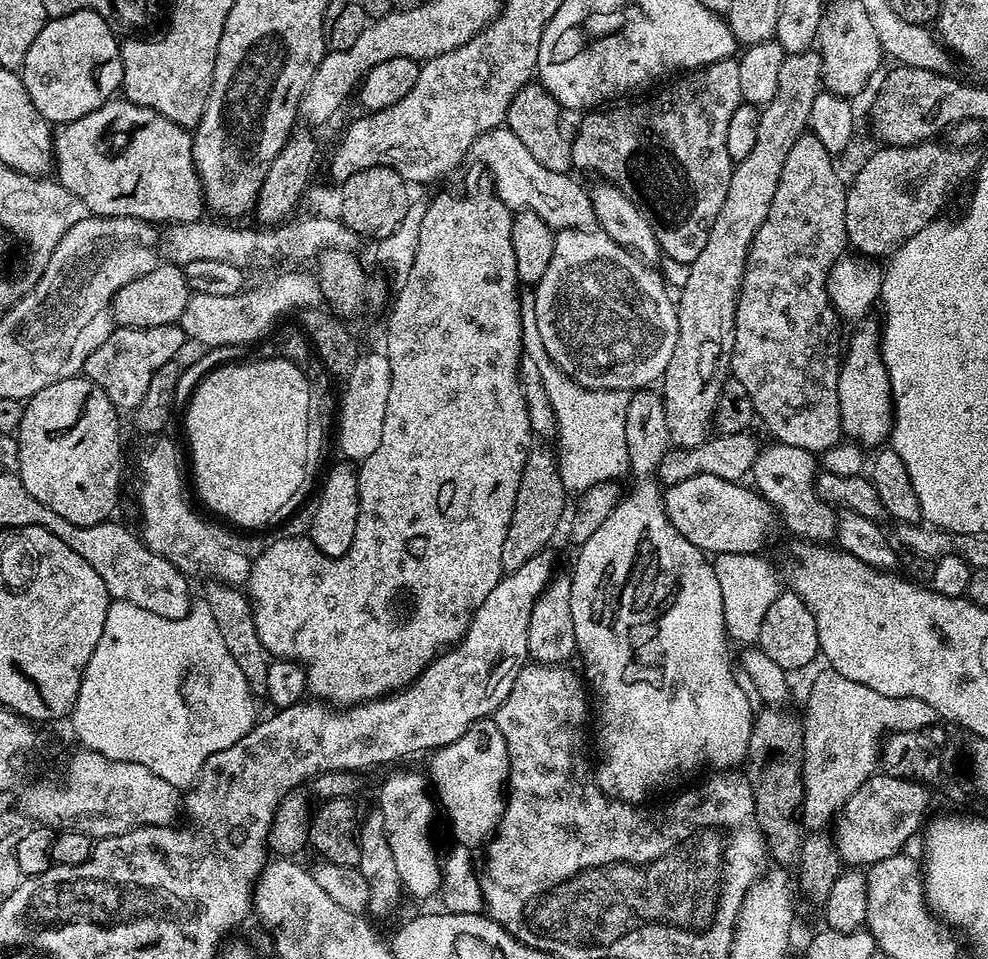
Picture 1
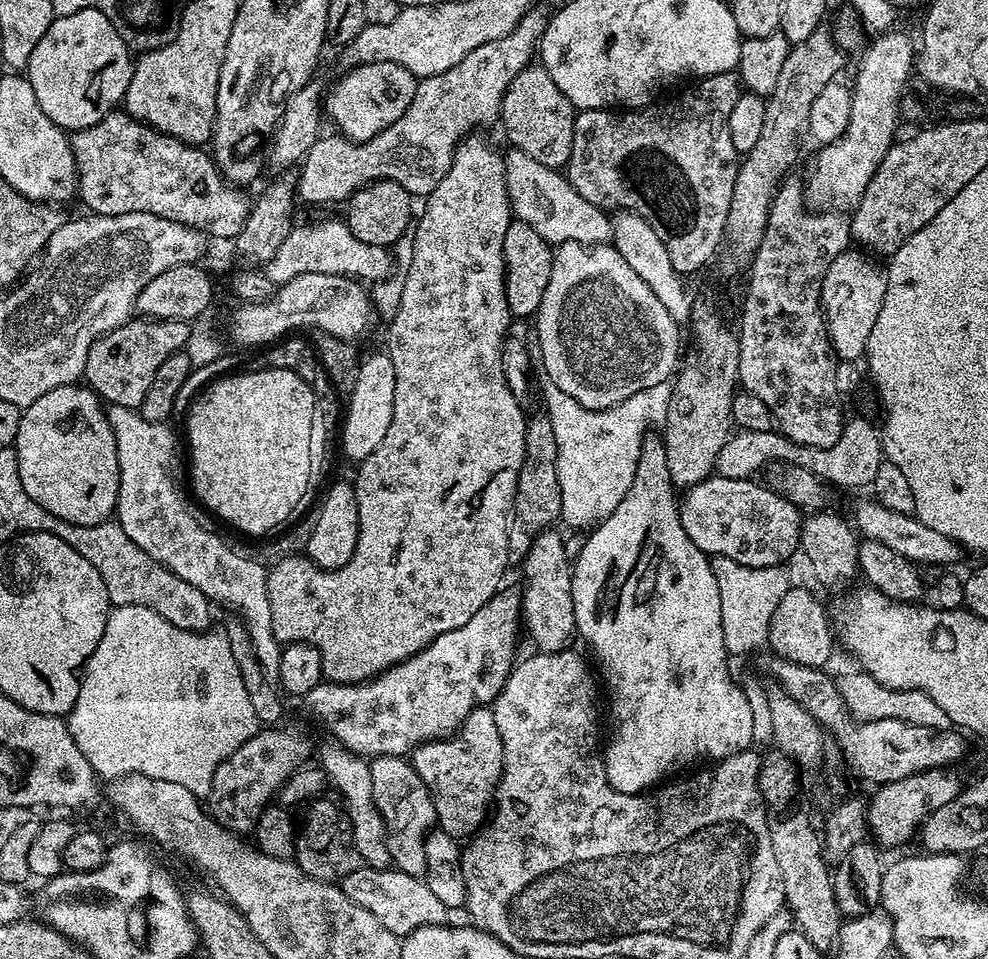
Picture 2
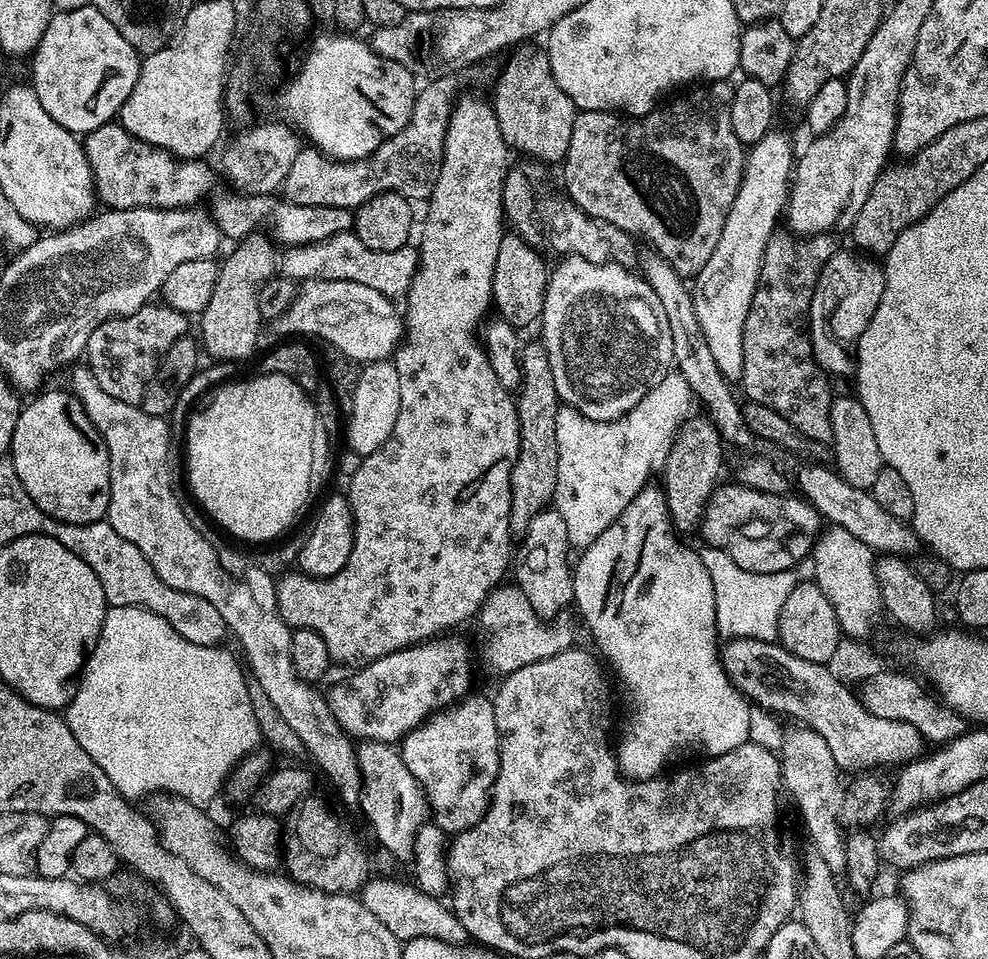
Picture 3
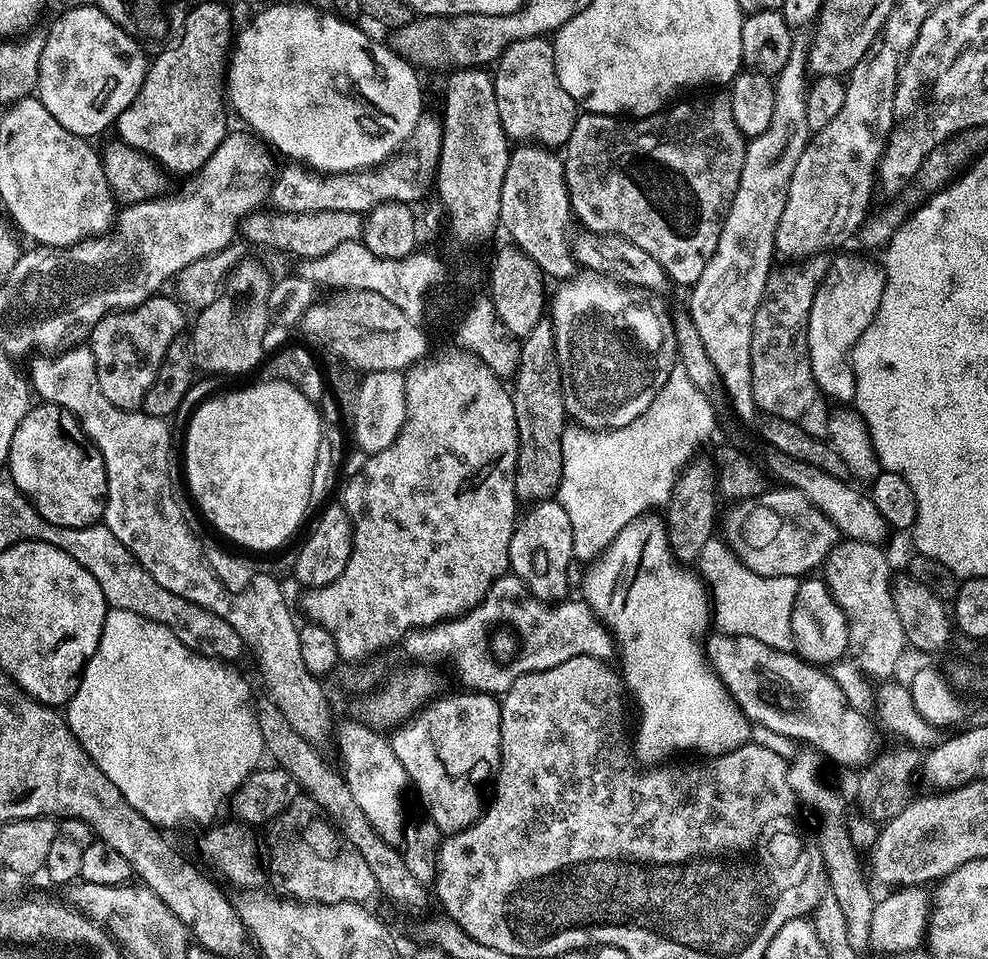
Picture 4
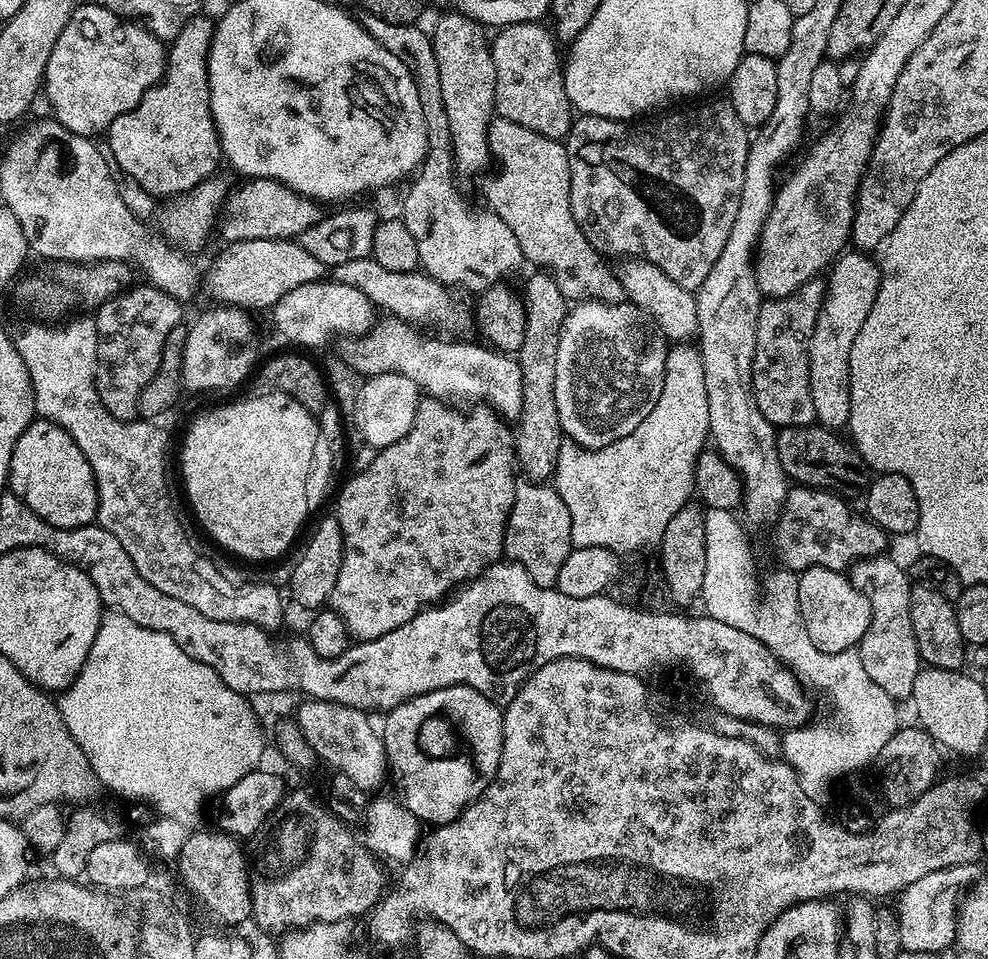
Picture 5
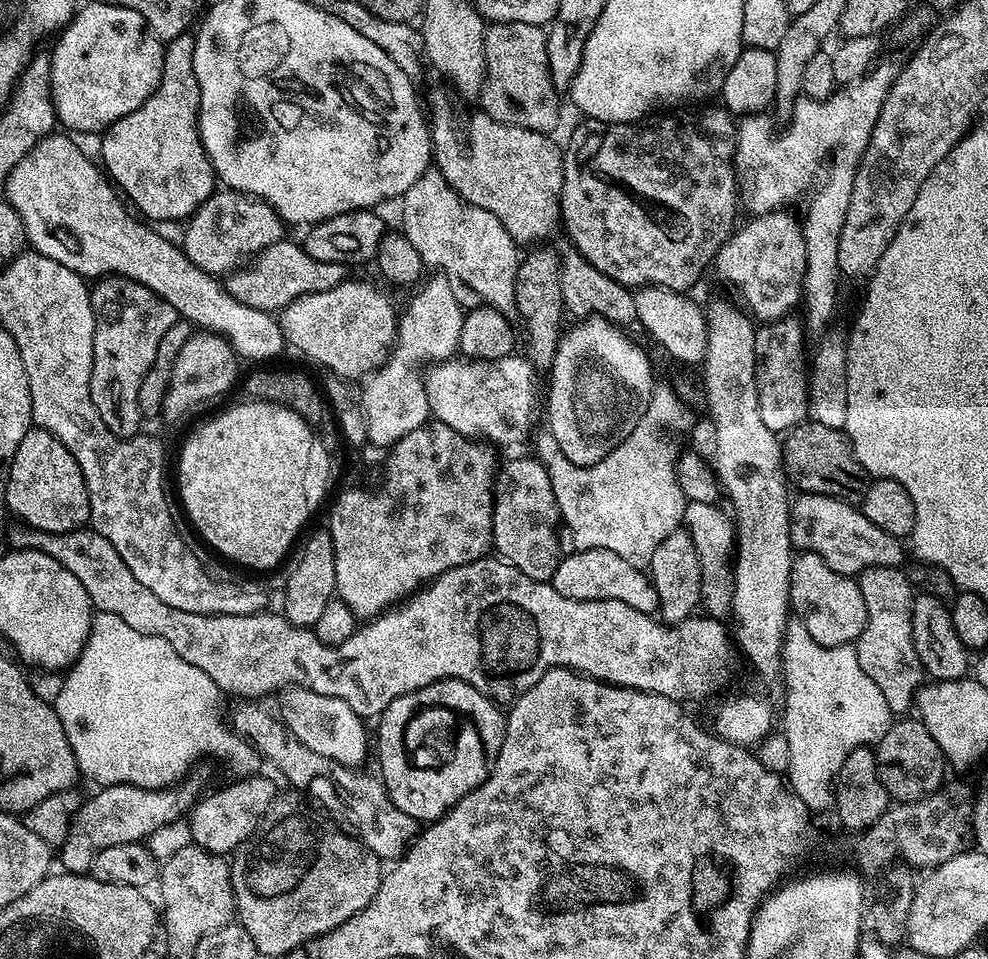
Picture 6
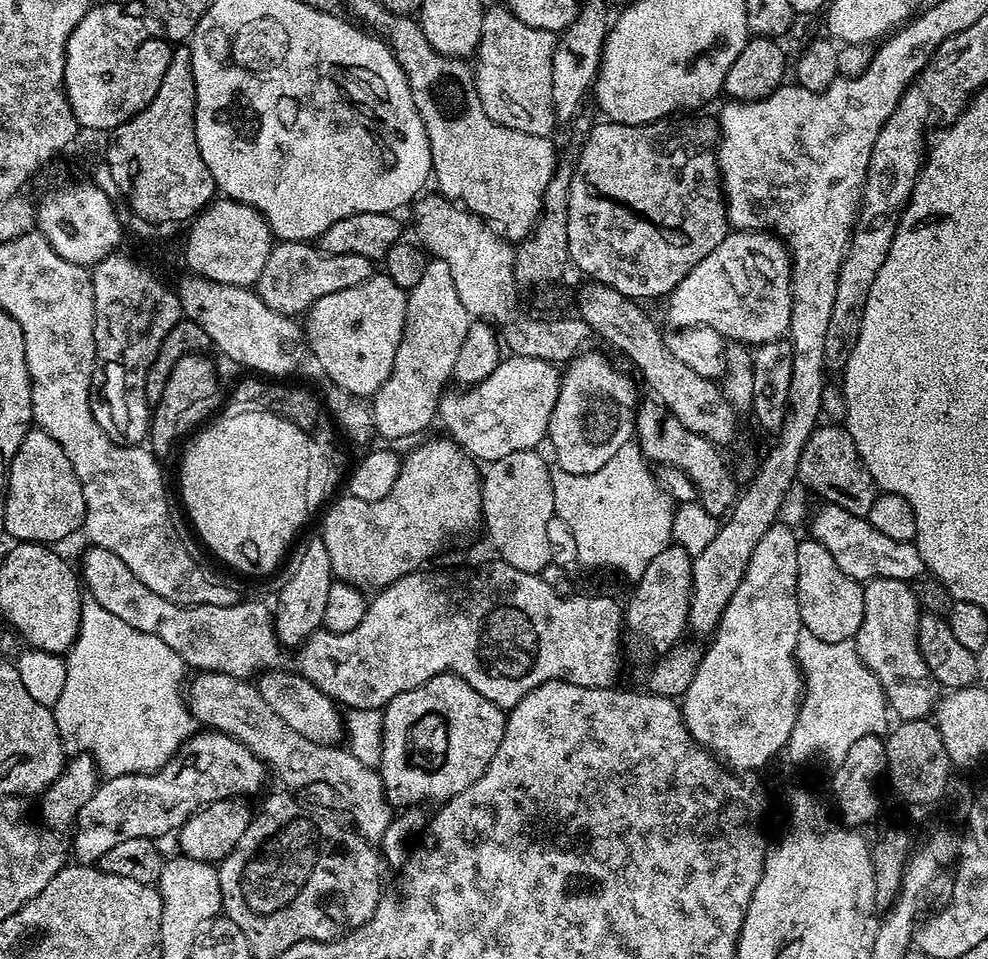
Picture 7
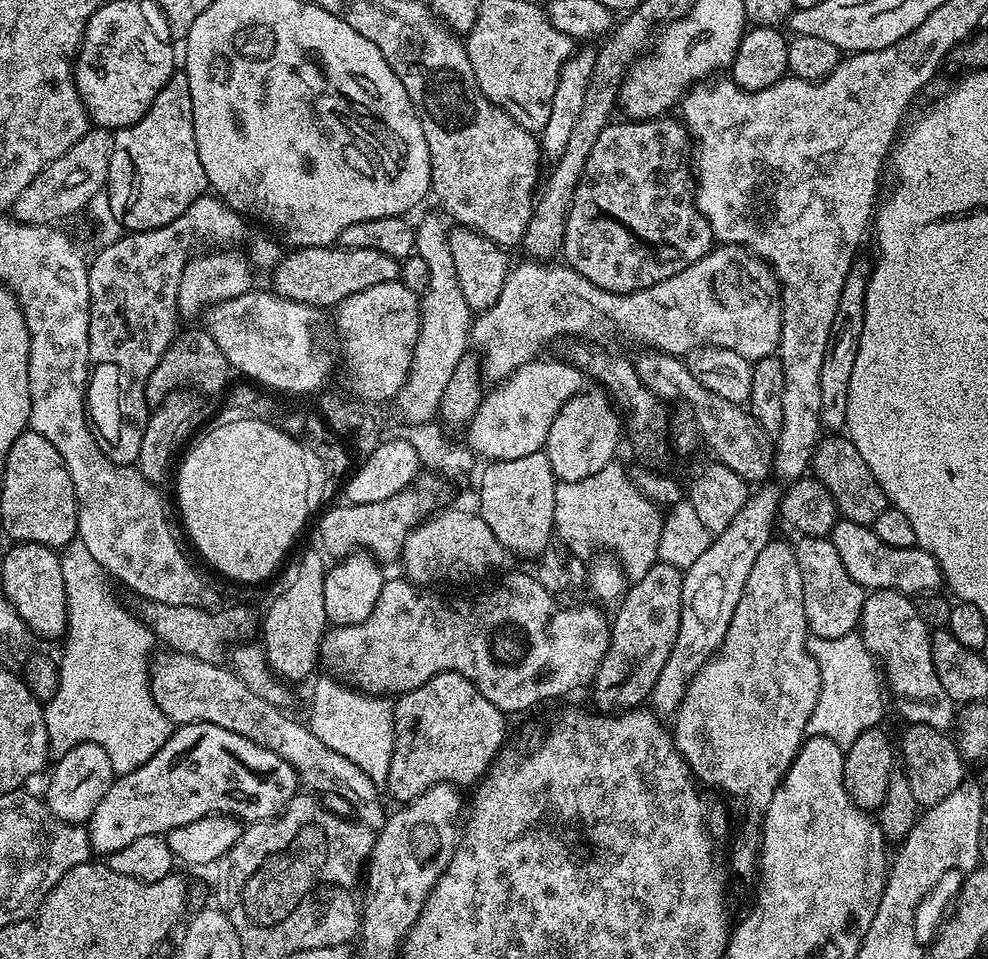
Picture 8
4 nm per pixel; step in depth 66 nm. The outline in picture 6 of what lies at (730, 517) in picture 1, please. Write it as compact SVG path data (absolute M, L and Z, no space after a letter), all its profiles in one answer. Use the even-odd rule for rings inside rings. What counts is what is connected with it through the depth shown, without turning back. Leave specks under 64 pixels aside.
M822 494L797 495L790 508L790 538L793 549L800 552L816 552L824 559L826 566L843 576L859 577L861 572L867 568L900 568L904 560L904 548L899 539L886 530L878 530L870 518L857 505L849 504L846 500L839 500L833 496L823 496Z

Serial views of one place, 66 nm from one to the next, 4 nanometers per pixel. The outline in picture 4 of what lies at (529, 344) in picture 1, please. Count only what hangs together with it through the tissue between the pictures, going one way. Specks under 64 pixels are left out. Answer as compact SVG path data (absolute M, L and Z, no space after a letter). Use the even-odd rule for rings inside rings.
M674 366L660 387L660 393L638 418L626 426L603 430L583 426L565 427L562 434L562 478L558 499L562 510L566 510L570 518L572 551L577 557L598 556L630 521L637 519L647 509L644 507L648 503L667 505L676 477L693 459L696 447L716 428L716 412L708 400L711 400L709 393L698 390L684 368Z

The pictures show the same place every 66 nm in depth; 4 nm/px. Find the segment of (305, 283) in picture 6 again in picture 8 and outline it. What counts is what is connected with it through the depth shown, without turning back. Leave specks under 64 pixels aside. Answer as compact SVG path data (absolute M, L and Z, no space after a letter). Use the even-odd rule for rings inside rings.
M329 246L327 248L293 247L288 251L281 255L275 268L271 269L270 288L277 296L299 304L332 310L346 298L350 298L350 294L358 294L358 290L378 286L378 282L400 279L401 261L390 258L390 254L382 254L382 250L350 250Z

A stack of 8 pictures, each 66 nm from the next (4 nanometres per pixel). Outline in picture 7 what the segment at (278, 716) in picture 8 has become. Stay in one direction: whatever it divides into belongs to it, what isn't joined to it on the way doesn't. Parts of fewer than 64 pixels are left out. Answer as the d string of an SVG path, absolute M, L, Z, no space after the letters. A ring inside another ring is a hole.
M200 672L193 676L196 677L193 680L191 677L186 688L186 703L197 725L214 732L225 732L245 744L264 765L280 775L282 783L289 784L284 785L289 789L324 783L330 791L337 792L341 802L348 807L355 831L369 842L382 840L394 817L394 809L384 793L380 773L373 765L359 761L345 747L322 745L302 738L298 730L286 726L286 722L262 702L262 694L255 683L217 672Z

